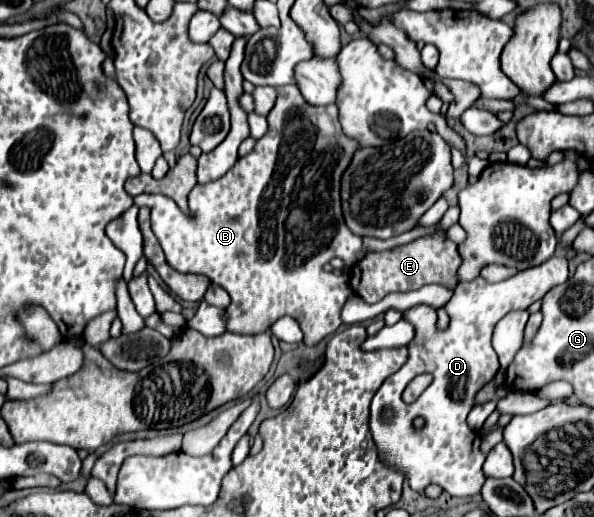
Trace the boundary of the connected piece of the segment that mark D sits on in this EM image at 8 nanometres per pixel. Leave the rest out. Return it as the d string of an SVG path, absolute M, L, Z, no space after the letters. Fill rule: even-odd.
M553 257L539 267L519 271L517 275L499 281L487 283L483 277L473 281L461 281L445 311L449 315L449 327L445 331L437 329L437 313L433 307L417 305L403 311L403 319L413 325L415 337L409 341L407 363L383 381L379 391L371 401L371 433L381 451L381 459L391 463L395 469L403 471L409 477L409 485L413 491L425 491L427 485L437 483L447 493L455 497L469 497L481 491L485 483L483 461L485 455L479 451L481 437L469 429L465 423L475 393L493 379L499 369L497 353L491 345L491 335L495 323L505 317L509 311L527 309L531 303L539 301L551 287L565 283L569 277L567 259ZM431 373L433 383L419 395L419 399L411 405L403 403L401 393L407 383L419 375ZM391 409L391 421L385 421L383 413ZM415 417L425 419L425 427L415 431L411 427Z

